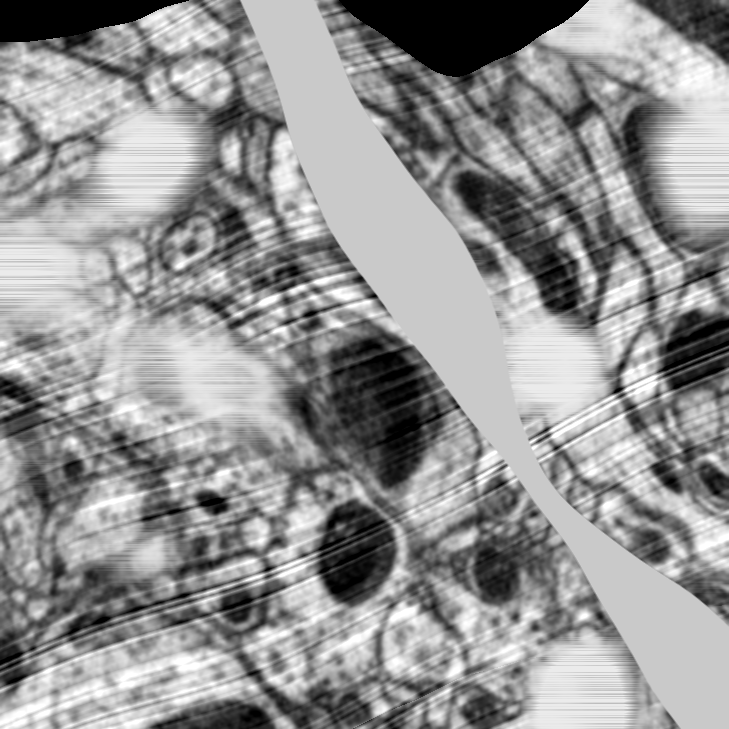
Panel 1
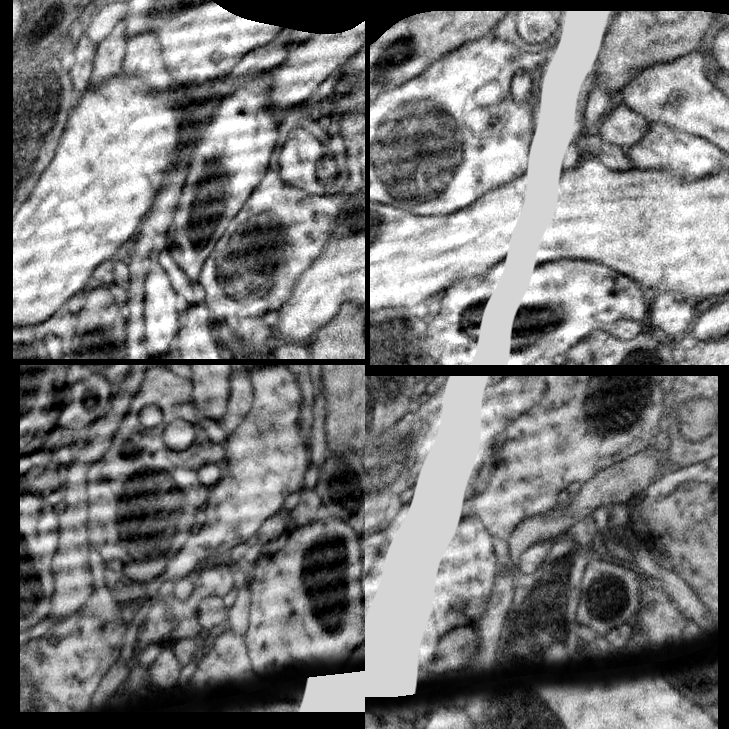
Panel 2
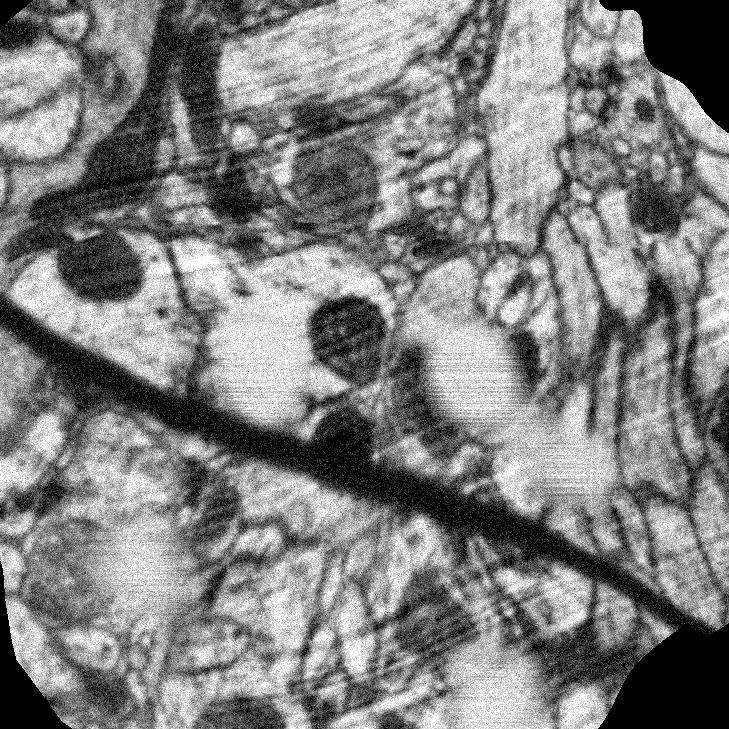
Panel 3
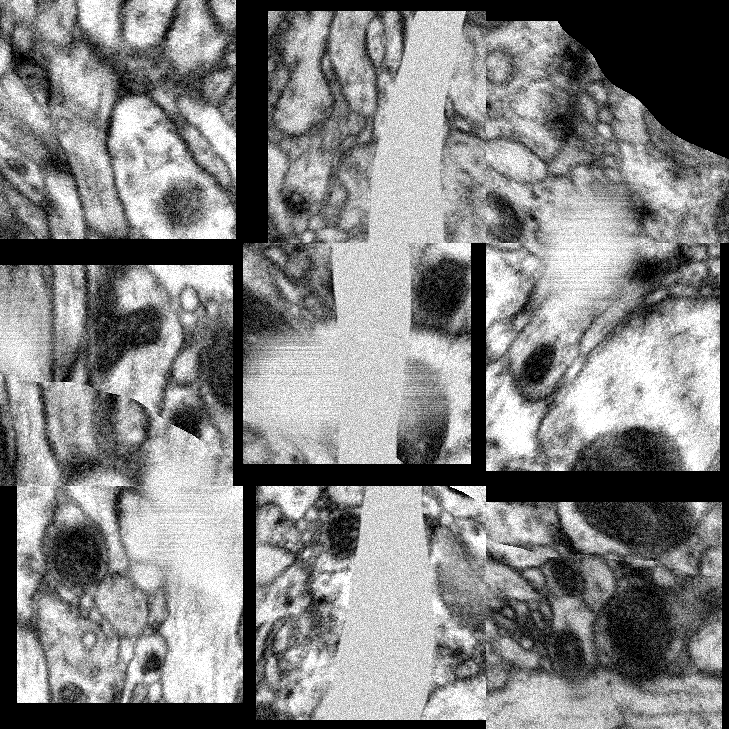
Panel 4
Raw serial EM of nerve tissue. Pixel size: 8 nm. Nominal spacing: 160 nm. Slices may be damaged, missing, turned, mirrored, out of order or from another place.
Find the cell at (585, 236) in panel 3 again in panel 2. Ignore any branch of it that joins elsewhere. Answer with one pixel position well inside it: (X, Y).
(161, 303)

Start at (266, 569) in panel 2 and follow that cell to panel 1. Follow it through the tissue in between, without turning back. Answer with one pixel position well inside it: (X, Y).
(411, 646)

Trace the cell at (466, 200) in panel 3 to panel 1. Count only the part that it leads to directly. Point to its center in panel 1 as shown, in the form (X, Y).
(582, 496)

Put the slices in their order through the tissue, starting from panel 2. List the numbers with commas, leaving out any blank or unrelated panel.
2, 1, 4, 3

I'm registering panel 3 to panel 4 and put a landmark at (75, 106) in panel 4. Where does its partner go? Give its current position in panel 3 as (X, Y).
(617, 656)

